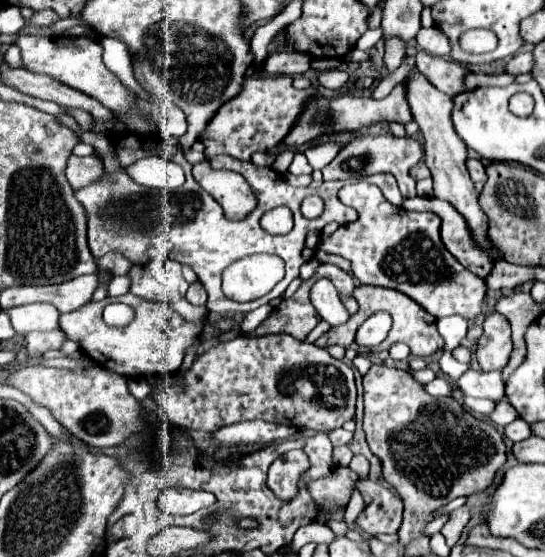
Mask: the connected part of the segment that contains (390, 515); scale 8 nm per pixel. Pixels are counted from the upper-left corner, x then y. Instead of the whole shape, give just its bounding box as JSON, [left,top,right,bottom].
[356,481,402,535]

